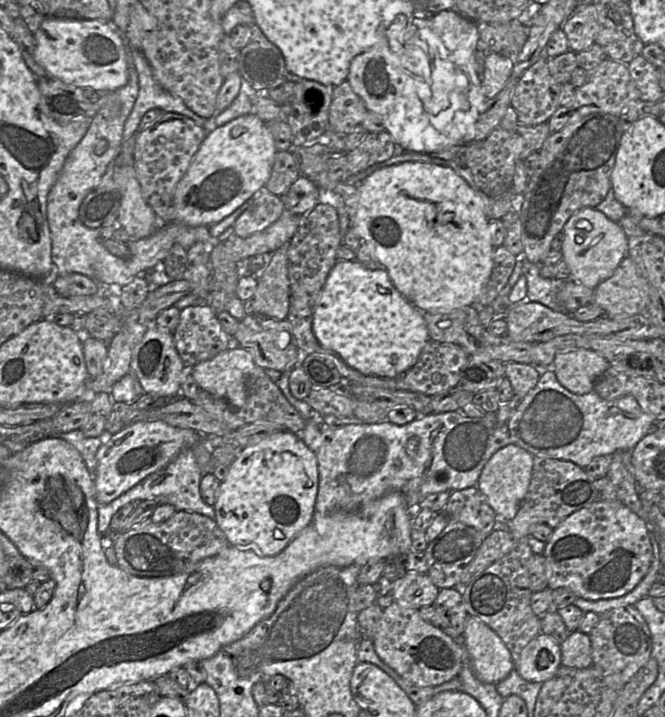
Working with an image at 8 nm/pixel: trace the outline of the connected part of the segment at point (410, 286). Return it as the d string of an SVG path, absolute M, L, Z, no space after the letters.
M403 162L376 170L359 186L356 208L348 208L350 227L373 249L394 287L421 312L449 313L474 305L490 277L494 249L488 207L452 168L425 162Z

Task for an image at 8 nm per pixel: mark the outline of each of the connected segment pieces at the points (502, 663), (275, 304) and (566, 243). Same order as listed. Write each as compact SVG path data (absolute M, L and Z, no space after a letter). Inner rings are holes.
M467 616L463 638L474 674L481 682L495 685L510 674L514 668L510 651L480 619Z
M288 244L283 245L269 256L268 266L258 274L258 286L253 297L255 312L276 320L287 319L290 307Z
M583 208L565 223L562 232L562 258L570 269L570 276L589 288L595 289L609 278L627 256L628 237L618 222L610 220L596 208Z

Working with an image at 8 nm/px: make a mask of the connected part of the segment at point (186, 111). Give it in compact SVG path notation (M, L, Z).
M132 48L132 55L138 74L139 92L132 112L124 125L123 141L139 131L142 117L151 109L184 115L203 127L207 119L193 112L181 98L166 90L155 79L142 51Z

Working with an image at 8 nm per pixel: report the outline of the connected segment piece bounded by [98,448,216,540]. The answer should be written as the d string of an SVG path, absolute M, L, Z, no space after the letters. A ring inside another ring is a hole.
M192 448L182 450L178 456L163 469L152 473L112 502L98 505L98 531L101 540L104 537L109 537L108 532L110 531L111 519L120 508L132 502L152 500L157 496L166 496L168 504L173 505L177 511L185 510L196 512L215 520L216 513L214 506L206 504L201 497L200 483L204 474L194 455L194 450Z

